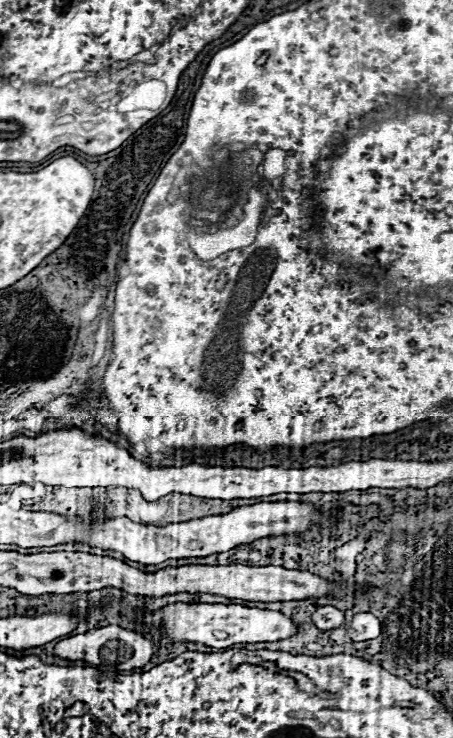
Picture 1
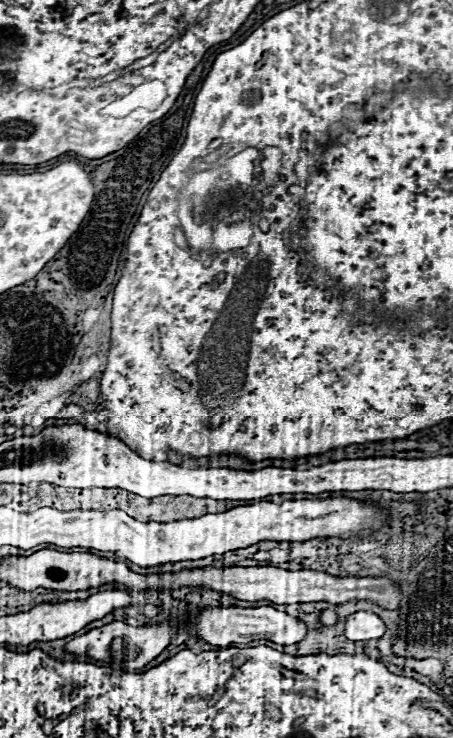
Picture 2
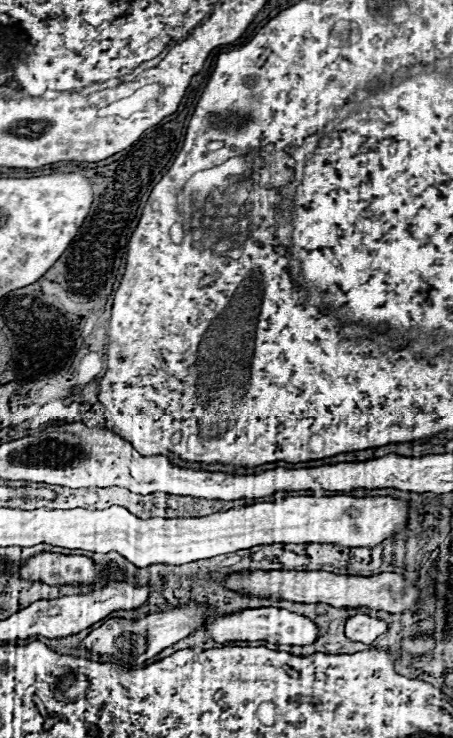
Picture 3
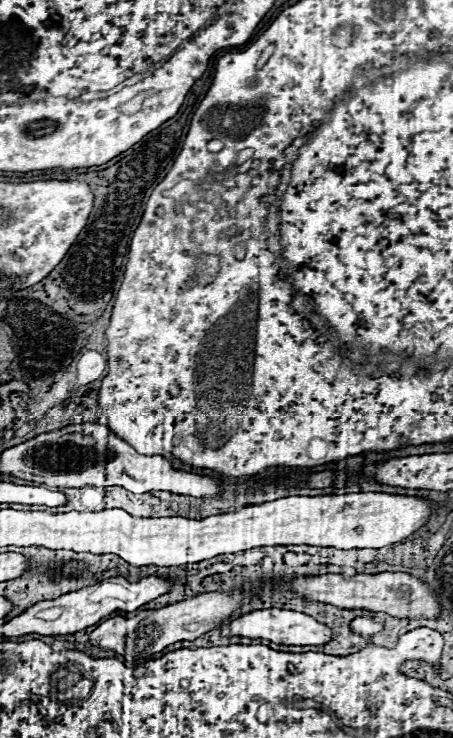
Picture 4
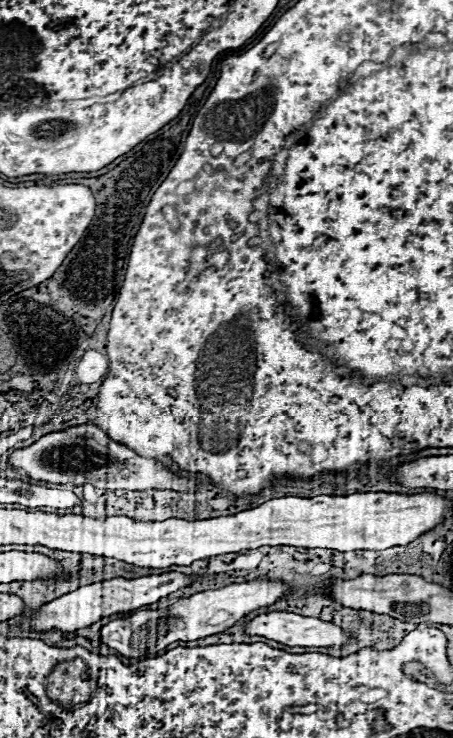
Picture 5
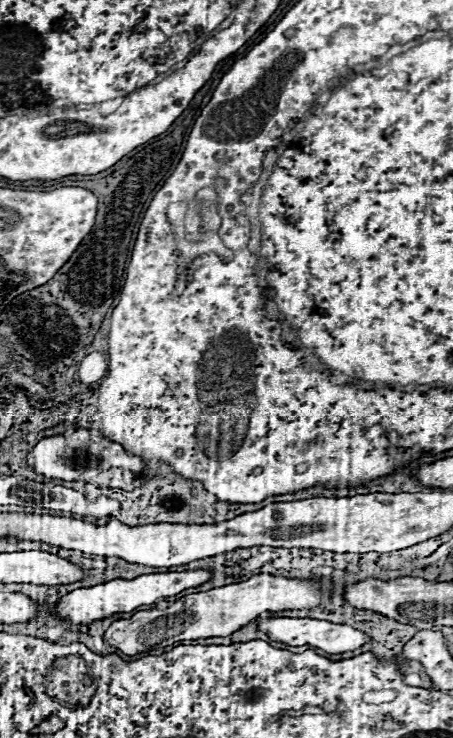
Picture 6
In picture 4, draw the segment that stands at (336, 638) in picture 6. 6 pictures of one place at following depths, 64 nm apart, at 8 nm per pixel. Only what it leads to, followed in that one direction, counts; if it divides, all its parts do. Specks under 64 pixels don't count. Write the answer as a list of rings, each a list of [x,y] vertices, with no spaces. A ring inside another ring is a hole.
[[[266,608],[266,610],[254,610],[240,618],[234,618],[220,626],[220,636],[242,636],[242,638],[264,638],[274,644],[284,646],[322,646],[332,638],[332,630],[320,622],[316,622],[312,616],[306,616],[302,612],[294,610],[282,610],[282,608]]]

